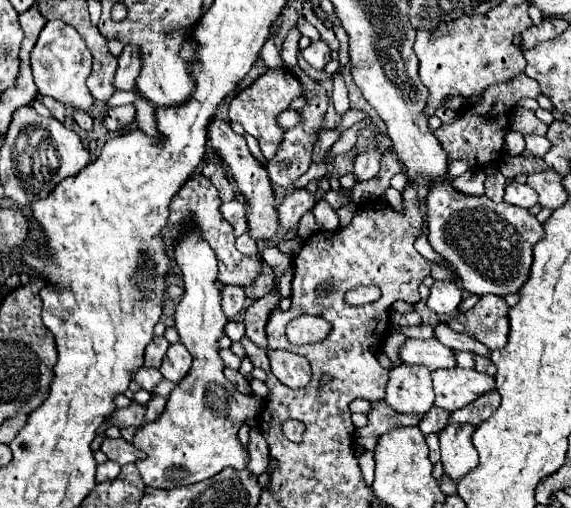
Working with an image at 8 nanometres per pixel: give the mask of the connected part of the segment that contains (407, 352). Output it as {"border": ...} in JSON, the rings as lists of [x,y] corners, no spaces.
{"border":[[[408,338],[400,348],[400,358],[406,364],[424,364],[430,370],[456,366],[454,352],[444,344],[440,344],[436,338],[430,338],[430,340]]]}

